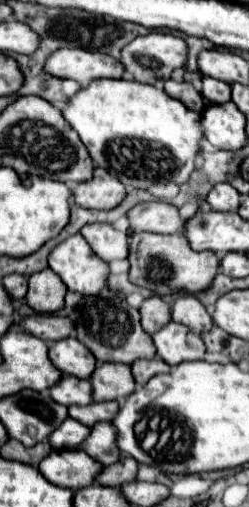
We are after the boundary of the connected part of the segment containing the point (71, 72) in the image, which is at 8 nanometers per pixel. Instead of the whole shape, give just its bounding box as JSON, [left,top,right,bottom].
[44,47,124,87]

